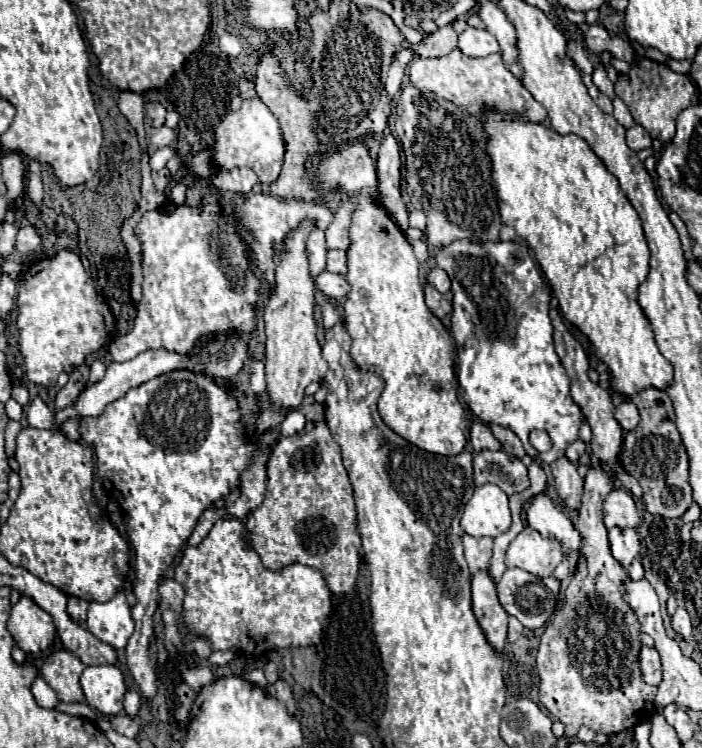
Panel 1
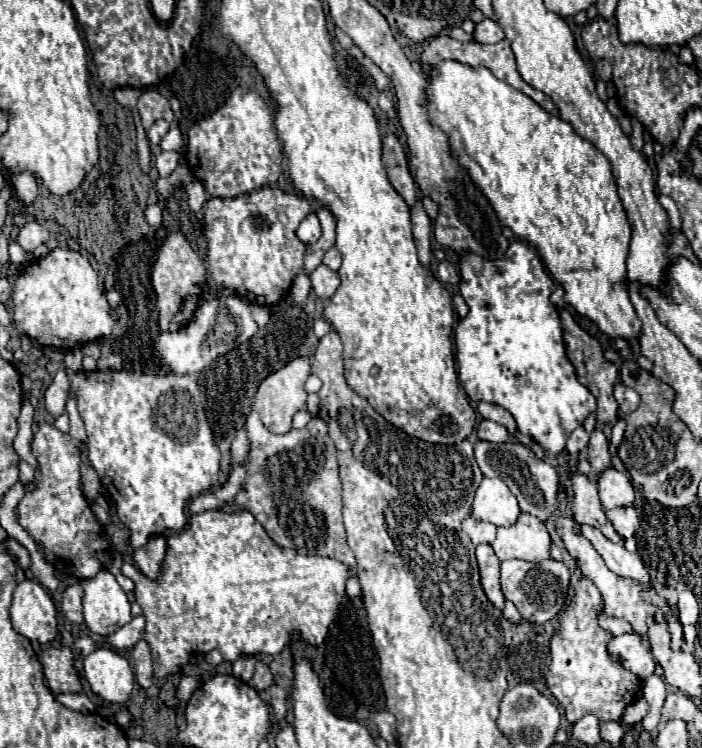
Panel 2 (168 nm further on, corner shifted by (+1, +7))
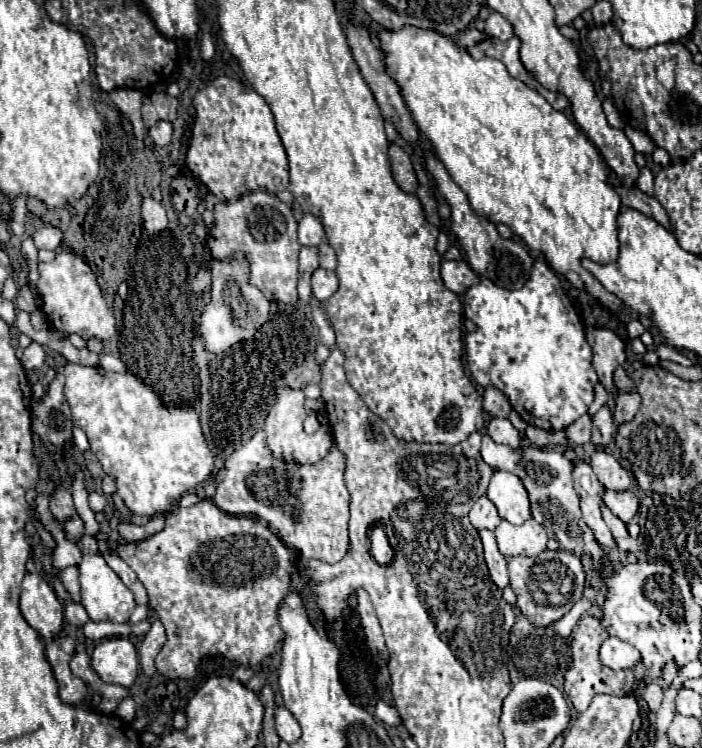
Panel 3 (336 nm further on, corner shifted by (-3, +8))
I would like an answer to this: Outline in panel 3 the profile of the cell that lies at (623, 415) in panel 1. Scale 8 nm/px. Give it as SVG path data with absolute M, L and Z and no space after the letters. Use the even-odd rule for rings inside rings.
M619 366L617 370L615 370L615 386L619 388L619 390L627 390L627 392L635 392L635 384L633 384L633 380L625 374L625 370L623 370L623 366Z

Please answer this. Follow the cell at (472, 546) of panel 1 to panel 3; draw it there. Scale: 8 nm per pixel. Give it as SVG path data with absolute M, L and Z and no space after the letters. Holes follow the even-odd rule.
M481 496L475 502L475 506L469 512L469 520L477 530L495 530L497 522L501 522L495 504L487 496Z

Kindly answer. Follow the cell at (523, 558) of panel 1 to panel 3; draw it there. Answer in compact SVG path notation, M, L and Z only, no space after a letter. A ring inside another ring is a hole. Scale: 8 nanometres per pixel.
M529 518L521 526L513 526L511 522L501 520L501 524L495 528L495 538L505 558L537 556L547 548L547 532L533 518Z

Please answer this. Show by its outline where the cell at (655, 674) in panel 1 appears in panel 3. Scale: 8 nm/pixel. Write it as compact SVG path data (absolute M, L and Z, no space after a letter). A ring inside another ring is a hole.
M609 636L601 644L601 662L609 666L611 670L623 670L623 668L633 668L637 664L637 650L629 646L627 642L621 642L619 638Z

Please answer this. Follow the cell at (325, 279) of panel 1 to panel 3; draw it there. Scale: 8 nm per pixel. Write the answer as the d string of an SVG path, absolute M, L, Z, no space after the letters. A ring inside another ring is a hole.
M317 268L317 270L313 272L313 276L311 276L313 296L315 296L317 300L321 300L321 302L327 300L327 298L331 298L331 296L337 292L337 286L339 286L337 276L335 276L335 272L331 272L331 270Z

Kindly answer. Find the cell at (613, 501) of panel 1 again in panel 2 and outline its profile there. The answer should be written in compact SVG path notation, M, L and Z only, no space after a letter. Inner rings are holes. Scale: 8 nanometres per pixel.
M609 467L601 473L601 479L597 481L597 485L599 485L601 507L605 511L611 511L615 507L631 507L633 505L635 491L625 473L619 473L617 469Z

